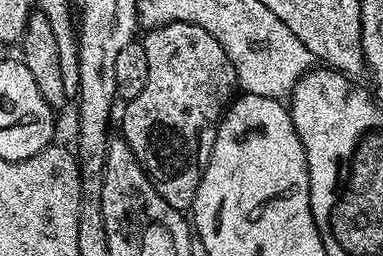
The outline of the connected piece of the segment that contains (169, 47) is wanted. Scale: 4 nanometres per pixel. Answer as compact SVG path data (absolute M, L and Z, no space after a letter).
M167 23L151 28L145 35L148 36L143 36L142 42L146 61L150 61L150 77L146 77L146 89L142 89L138 97L127 100L122 138L134 149L134 157L138 157L154 189L158 189L170 206L184 213L191 208L202 173L210 161L216 125L237 94L236 70L230 57L226 57L226 49L222 49L206 29L198 29L198 25Z

